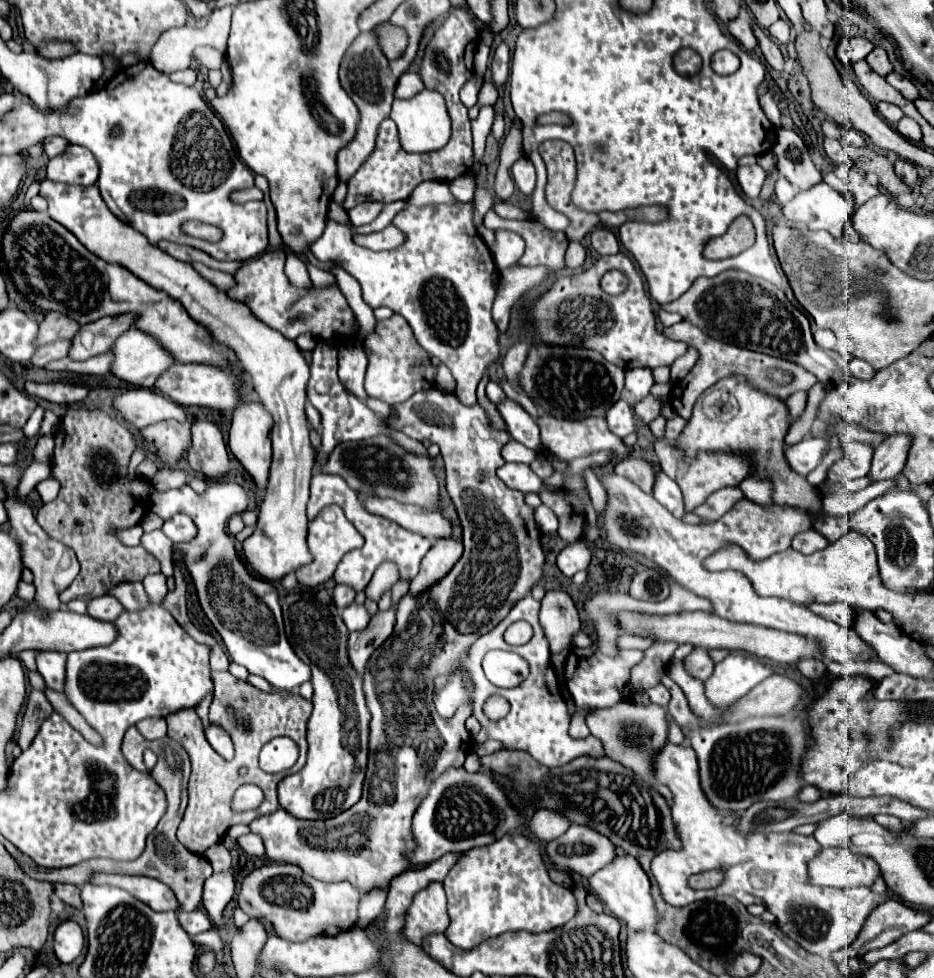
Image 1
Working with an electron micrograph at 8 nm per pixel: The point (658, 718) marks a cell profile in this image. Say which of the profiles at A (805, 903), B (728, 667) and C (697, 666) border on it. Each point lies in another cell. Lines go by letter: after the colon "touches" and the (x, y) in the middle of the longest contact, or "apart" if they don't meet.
A: touches (655, 777)
B: apart
C: apart

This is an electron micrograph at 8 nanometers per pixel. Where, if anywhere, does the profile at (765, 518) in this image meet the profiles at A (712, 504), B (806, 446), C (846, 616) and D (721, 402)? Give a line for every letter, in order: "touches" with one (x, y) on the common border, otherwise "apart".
A: touches (726, 512)
B: apart
C: touches (827, 619)
D: touches (797, 508)

